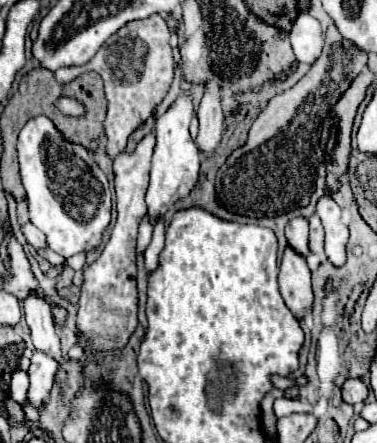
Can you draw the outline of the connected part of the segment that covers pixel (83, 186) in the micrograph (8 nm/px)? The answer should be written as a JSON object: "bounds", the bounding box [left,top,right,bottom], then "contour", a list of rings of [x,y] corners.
{"bounds":[16,116,112,258],"contour":[[[36,116],[26,122],[26,128],[18,134],[16,148],[30,222],[46,234],[48,246],[64,258],[94,252],[102,244],[112,210],[110,186],[94,156],[90,160],[90,152],[84,146],[66,142],[46,116]]]}

